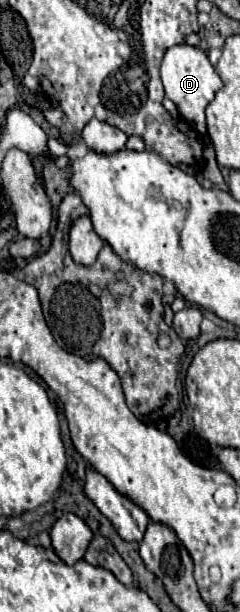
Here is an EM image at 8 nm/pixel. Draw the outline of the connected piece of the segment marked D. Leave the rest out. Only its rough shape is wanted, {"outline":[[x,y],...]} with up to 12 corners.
{"outline":[[172,46],[162,60],[166,96],[198,134],[222,80],[206,52]]}

